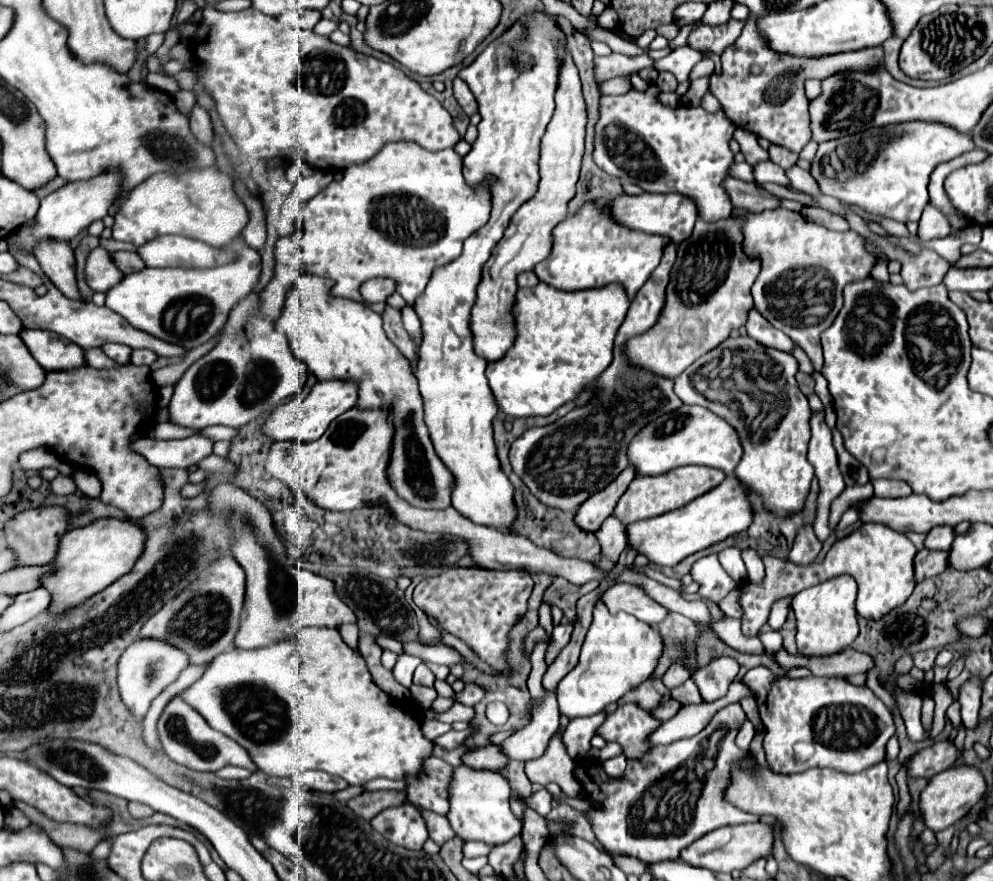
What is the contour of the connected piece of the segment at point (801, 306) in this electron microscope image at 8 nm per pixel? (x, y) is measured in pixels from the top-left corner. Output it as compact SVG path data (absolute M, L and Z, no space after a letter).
M774 209L744 215L744 251L758 255L762 271L752 285L756 309L784 331L810 357L816 371L822 369L820 333L832 325L842 307L842 289L854 279L866 279L876 259L864 251L864 237L856 231L838 233L808 223L800 213Z

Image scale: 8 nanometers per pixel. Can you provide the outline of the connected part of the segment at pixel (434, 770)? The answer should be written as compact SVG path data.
M428 757L418 775L406 779L406 795L410 803L426 807L434 813L448 813L448 783L454 767L438 757Z

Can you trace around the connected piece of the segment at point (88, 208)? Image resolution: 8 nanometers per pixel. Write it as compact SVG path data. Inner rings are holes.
M104 173L98 175L90 181L80 181L80 183L66 183L64 187L60 187L58 191L50 193L48 197L44 197L40 201L40 209L38 215L34 217L32 225L24 225L22 229L18 229L14 235L10 235L10 243L16 249L34 253L34 247L44 241L44 239L56 239L56 241L70 241L74 239L80 231L84 231L86 227L90 227L90 223L102 219L110 205L114 203L114 199L120 193L120 177L112 173Z

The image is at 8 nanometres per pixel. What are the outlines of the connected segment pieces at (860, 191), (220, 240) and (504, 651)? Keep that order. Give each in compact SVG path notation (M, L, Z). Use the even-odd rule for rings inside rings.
M908 121L898 127L868 129L856 135L820 143L812 159L812 177L824 195L858 205L870 213L896 221L918 221L928 203L928 177L944 161L974 149L970 133L960 133L944 123Z
M208 167L200 171L186 171L182 175L152 175L126 195L114 219L112 239L134 243L136 247L170 233L198 239L212 247L226 247L246 227L248 209L234 193L232 179L216 167Z
M450 567L444 573L418 583L414 589L414 603L424 613L434 615L446 631L466 641L490 667L508 671L508 635L526 613L532 585L532 577L524 571Z

